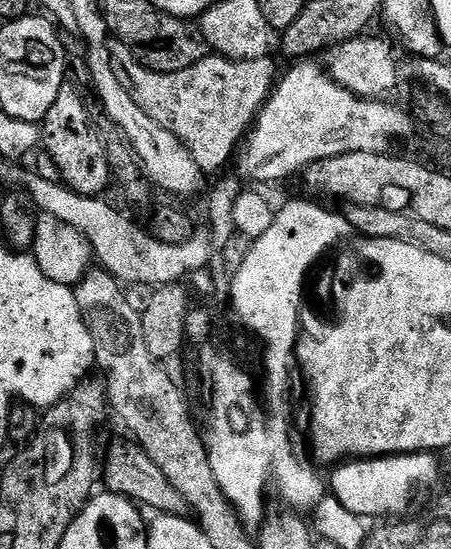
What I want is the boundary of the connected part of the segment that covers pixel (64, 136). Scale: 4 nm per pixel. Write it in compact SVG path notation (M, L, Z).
M61 88L50 112L46 112L42 123L42 150L58 164L58 172L65 186L75 194L100 196L110 186L110 171L102 144L92 127L92 121L86 116L79 93L74 89Z

